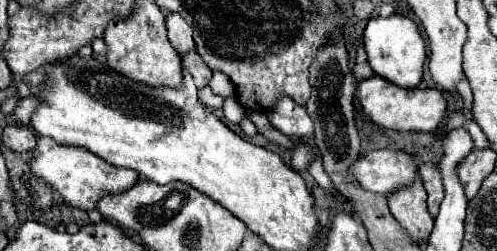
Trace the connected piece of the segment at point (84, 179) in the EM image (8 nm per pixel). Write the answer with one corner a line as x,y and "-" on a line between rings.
42,135
36,137
36,149
32,151
30,171
38,179
42,179
48,187
58,191
60,197
68,205
82,209
82,211
90,211
102,197
120,195
138,183
136,171
124,169
124,167
112,167
110,163
102,161
94,153
88,153
86,149
56,145
56,141
52,141
50,137
42,137

